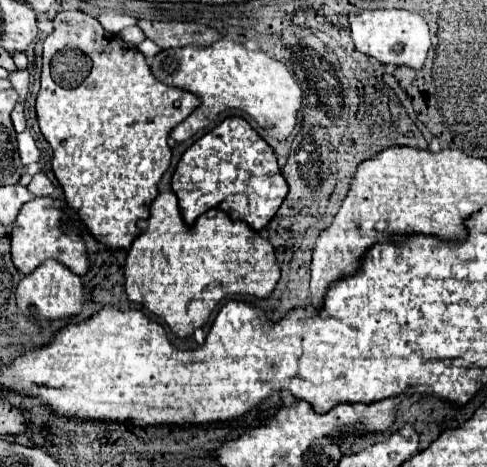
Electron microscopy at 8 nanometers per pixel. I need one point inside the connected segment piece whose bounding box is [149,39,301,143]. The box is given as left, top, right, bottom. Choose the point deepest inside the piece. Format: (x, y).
(224, 75)

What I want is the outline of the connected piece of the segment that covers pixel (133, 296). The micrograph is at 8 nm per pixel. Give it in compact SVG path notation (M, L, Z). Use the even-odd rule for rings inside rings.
M159 191L157 199L151 203L147 227L133 241L125 265L125 291L129 299L133 303L143 303L151 313L161 317L177 337L189 337L197 327L203 327L215 305L227 293L269 297L277 281L279 267L275 259L275 249L267 239L247 227L247 223L233 221L225 211L219 209L211 209L199 215L193 225L187 225L181 217L173 191Z

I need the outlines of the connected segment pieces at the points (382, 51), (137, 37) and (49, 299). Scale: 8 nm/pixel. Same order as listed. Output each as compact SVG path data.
M405 9L359 11L349 15L349 23L351 23L351 39L361 53L375 57L379 63L405 65L411 69L423 67L427 51L431 47L431 31L421 15Z
M125 27L125 29L119 33L119 37L121 37L123 41L131 43L131 45L137 45L137 43L141 43L141 41L145 39L145 35L143 35L143 31L139 31L139 27Z
M47 259L35 271L31 271L29 275L25 275L19 281L15 297L17 297L17 307L31 321L35 321L35 319L61 319L61 317L77 315L81 311L83 285L81 285L79 275L69 271L67 267L63 267L55 259Z

